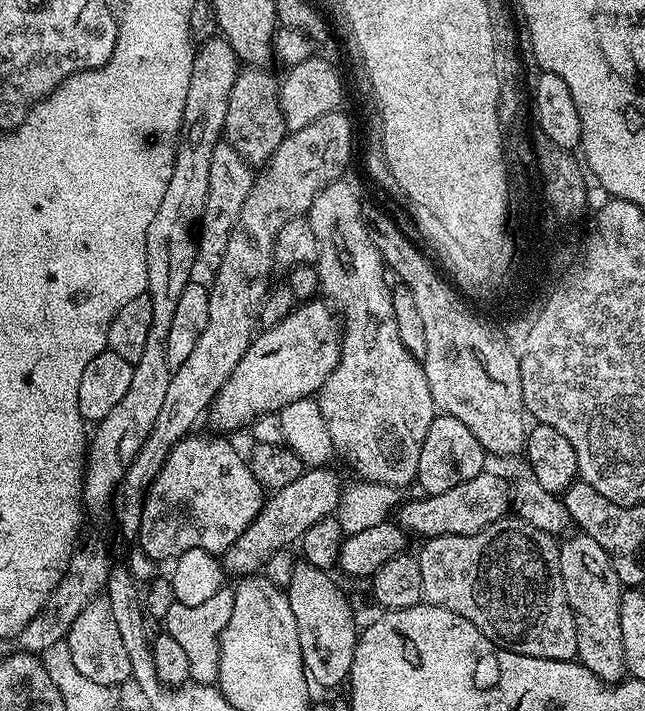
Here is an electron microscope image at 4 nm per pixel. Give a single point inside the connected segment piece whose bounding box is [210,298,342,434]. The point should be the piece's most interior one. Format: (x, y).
(290, 362)

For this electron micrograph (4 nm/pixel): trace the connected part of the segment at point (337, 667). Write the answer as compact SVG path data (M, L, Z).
M298 562L286 590L290 610L294 610L294 622L298 625L298 646L302 646L304 671L313 685L321 684L324 688L336 688L351 677L358 639L352 604L332 575L331 571Z

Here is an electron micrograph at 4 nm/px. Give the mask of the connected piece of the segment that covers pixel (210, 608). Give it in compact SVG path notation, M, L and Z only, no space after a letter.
M231 587L220 588L209 594L205 600L197 604L175 602L170 606L162 621L163 631L174 638L190 661L191 683L215 685L220 679L220 635L226 630L226 622L230 622L230 614L234 614L235 591Z

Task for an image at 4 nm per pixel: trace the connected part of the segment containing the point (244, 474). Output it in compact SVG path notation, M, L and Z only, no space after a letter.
M189 434L183 440L179 440L170 450L166 462L160 473L150 486L150 490L144 499L142 506L142 518L140 519L140 531L138 533L138 546L150 558L157 562L171 561L180 556L186 550L206 550L213 554L222 554L254 522L254 518L260 512L260 507L266 499L265 489L254 478L254 474L248 468L248 461L242 455L236 453L236 448L231 444L231 439L220 434L212 436L196 436Z

